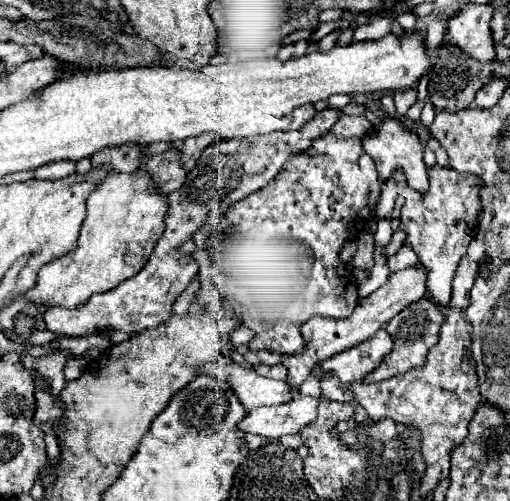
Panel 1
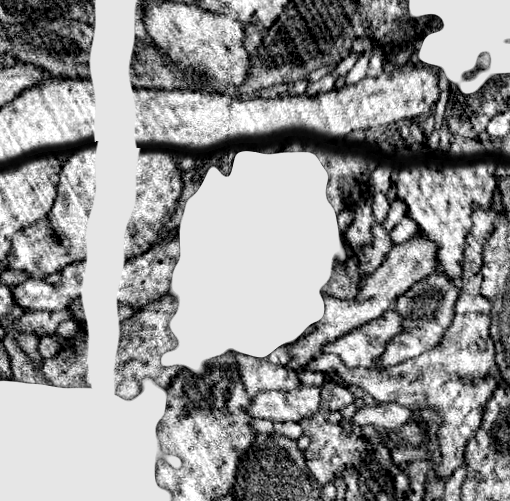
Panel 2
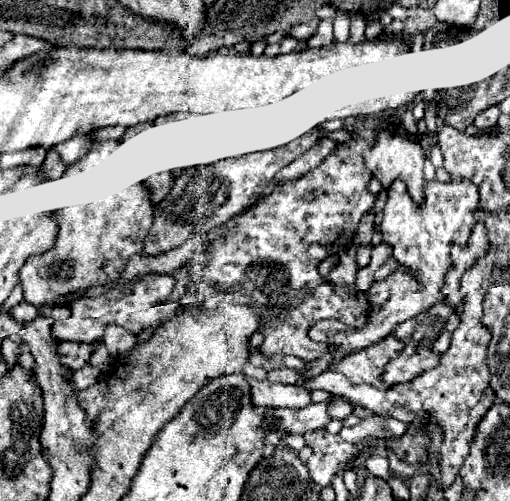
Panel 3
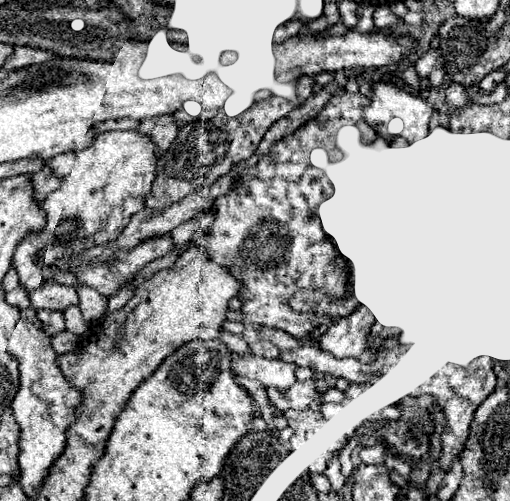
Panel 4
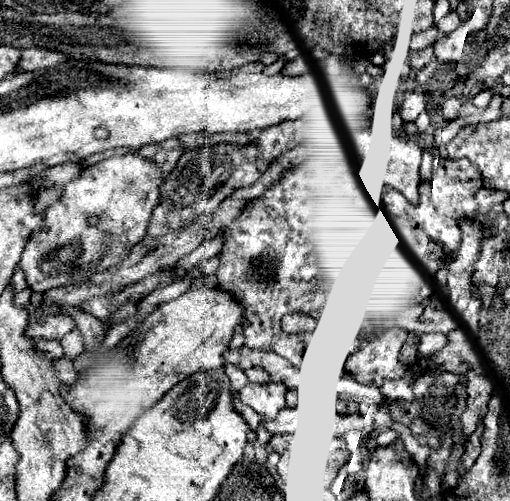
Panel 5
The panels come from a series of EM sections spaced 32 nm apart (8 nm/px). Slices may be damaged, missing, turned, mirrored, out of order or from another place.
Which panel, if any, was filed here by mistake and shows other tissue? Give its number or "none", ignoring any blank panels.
none

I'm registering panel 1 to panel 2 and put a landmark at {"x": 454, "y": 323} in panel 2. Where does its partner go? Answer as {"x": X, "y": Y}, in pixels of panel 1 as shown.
{"x": 438, "y": 341}

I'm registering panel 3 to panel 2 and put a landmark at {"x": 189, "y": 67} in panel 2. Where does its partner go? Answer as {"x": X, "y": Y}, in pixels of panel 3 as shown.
{"x": 149, "y": 25}

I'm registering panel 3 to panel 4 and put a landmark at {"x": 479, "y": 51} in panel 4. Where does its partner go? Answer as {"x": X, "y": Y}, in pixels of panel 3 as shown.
{"x": 472, "y": 89}

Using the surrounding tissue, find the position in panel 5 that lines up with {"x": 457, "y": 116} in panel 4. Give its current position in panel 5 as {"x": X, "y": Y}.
{"x": 453, "y": 136}

